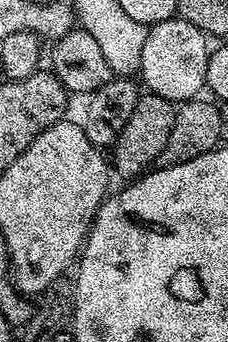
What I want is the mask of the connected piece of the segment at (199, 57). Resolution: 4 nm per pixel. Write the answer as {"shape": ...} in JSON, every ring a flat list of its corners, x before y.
{"shape":[[180,16,162,20,148,27,142,51,139,78,152,95,180,104,196,99,206,89,211,46,206,33]]}

